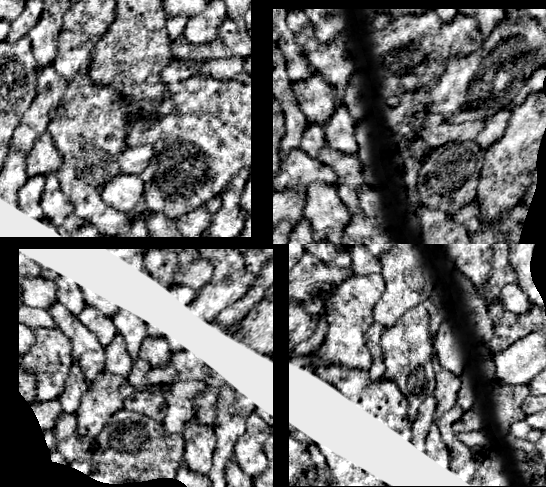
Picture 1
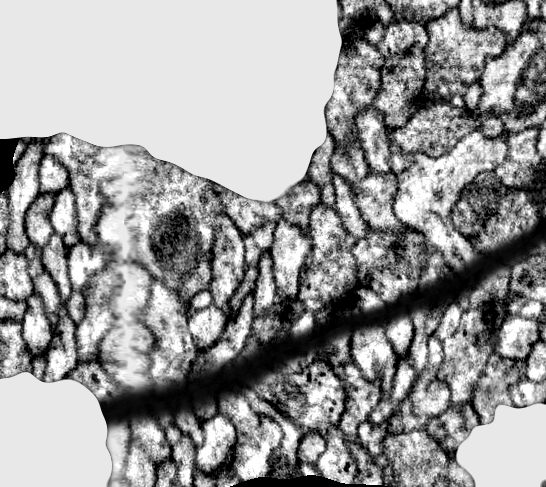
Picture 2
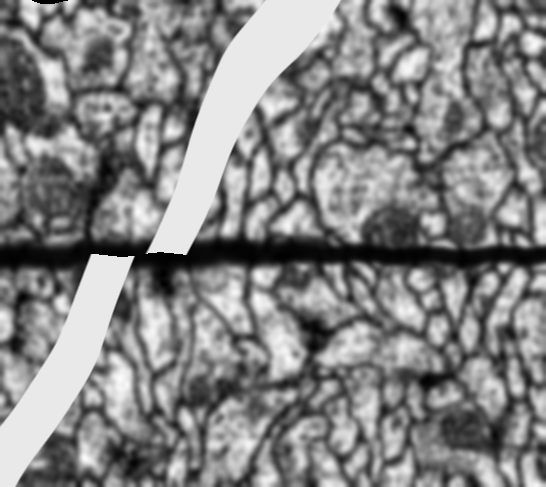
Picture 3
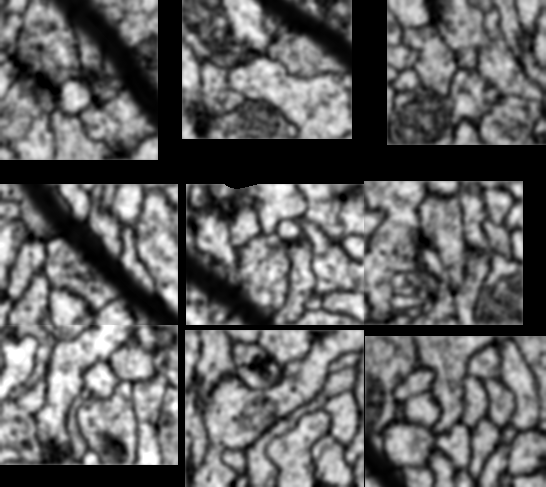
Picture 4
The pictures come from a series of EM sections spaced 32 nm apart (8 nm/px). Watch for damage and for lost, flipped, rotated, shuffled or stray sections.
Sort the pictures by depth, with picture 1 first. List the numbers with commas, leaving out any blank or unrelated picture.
1, 3, 4, 2

